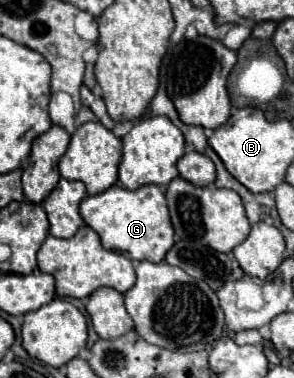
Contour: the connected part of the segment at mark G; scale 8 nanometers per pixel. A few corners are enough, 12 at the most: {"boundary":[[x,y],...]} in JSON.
{"boundary":[[111,185],[79,211],[105,249],[163,261],[165,193]]}

